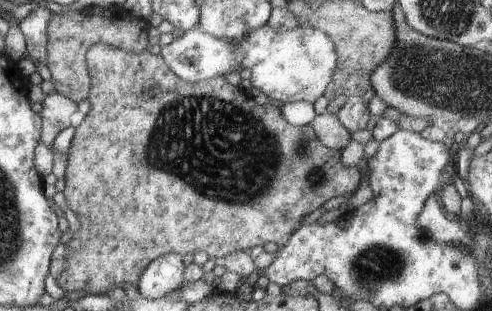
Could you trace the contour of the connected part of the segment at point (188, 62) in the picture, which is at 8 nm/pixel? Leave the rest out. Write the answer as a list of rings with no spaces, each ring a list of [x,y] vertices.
[[[264,24],[249,31],[238,43],[230,43],[192,26],[182,36],[160,46],[159,55],[178,78],[189,83],[248,68],[251,86],[283,103],[313,103],[323,94],[337,66],[337,51],[331,38],[318,29],[300,25],[287,31],[275,31]]]

